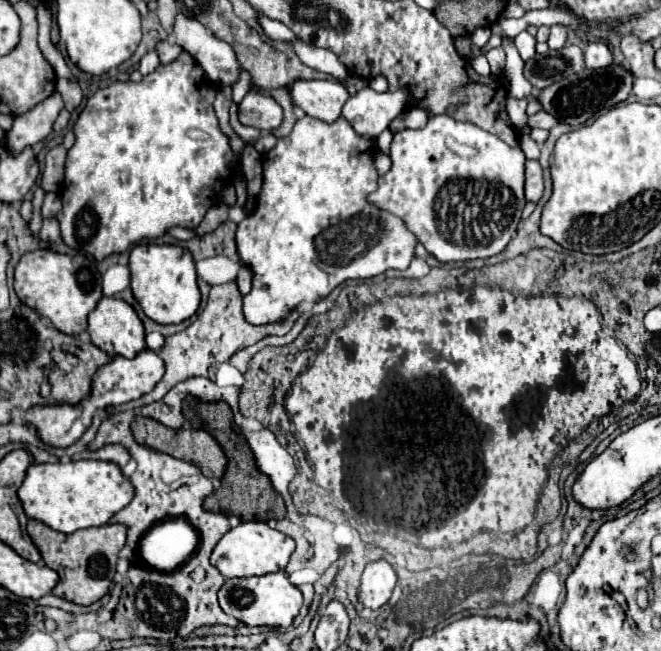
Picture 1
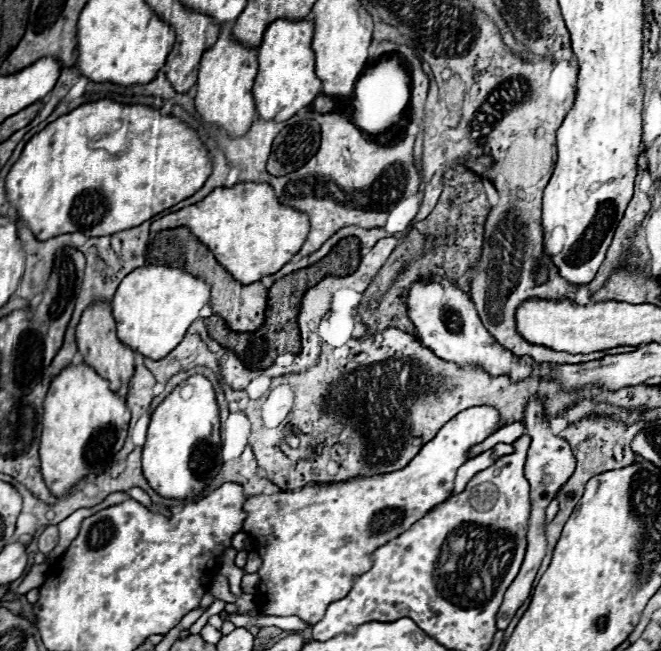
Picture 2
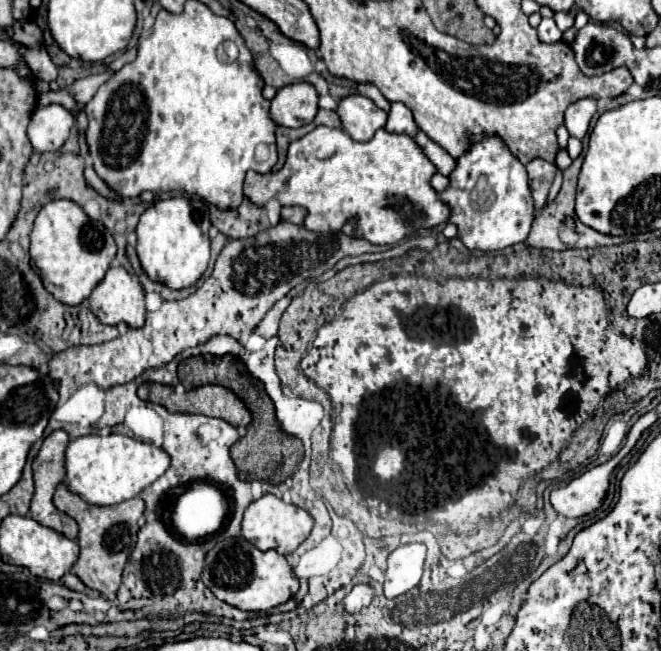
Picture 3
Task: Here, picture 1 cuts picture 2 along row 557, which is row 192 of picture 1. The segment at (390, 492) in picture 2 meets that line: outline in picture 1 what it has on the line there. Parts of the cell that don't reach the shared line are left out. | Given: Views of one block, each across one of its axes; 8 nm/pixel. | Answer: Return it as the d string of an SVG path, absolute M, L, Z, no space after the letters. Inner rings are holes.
M304 116L296 122L294 130L280 138L276 142L276 146L264 154L262 158L262 166L264 166L264 182L262 182L262 192L258 198L258 206L256 206L256 214L246 216L240 224L238 224L238 252L244 264L248 264L254 270L254 282L252 282L252 290L250 294L244 296L244 318L250 324L268 324L268 322L280 322L292 308L296 308L298 304L306 302L306 300L320 300L324 296L330 294L330 290L334 290L336 286L340 286L342 282L346 282L348 278L356 280L356 278L372 278L378 276L390 268L396 270L406 270L414 258L414 250L416 250L416 236L404 226L404 222L400 222L400 218L396 218L394 214L388 214L386 210L376 210L376 206L372 206L372 202L368 202L368 194L372 194L376 190L376 180L378 180L378 172L374 166L374 154L376 154L376 140L374 138L364 138L360 134L356 134L356 130L352 130L352 126L348 126L348 122L344 122L344 118L338 118L334 124L326 124L322 120L316 120L312 116Z

